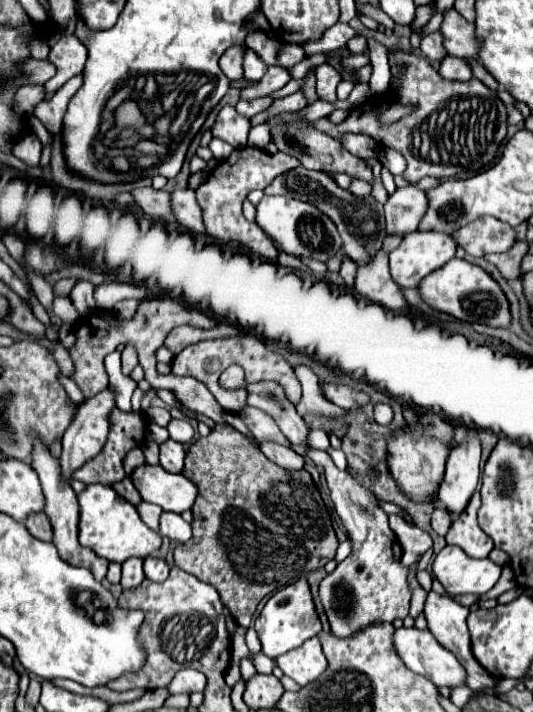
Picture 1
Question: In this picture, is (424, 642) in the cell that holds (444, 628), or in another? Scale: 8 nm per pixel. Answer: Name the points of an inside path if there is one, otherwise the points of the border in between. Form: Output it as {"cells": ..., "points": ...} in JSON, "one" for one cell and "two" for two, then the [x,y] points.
{"cells":"two","points":[[428,629],[441,643],[443,648],[446,648],[457,657],[459,664],[465,669],[466,684]]}

